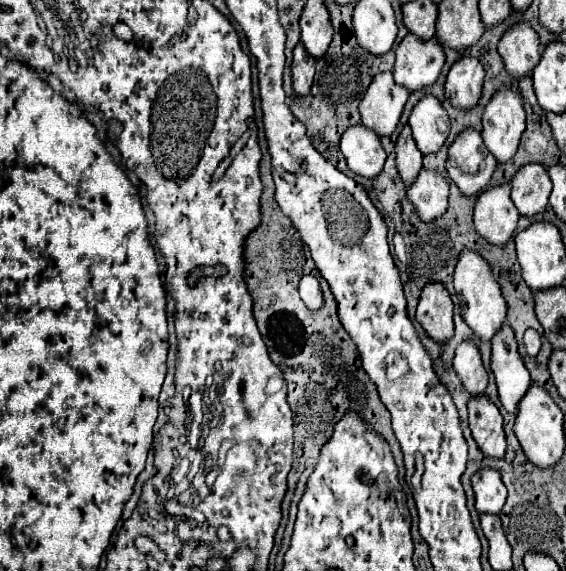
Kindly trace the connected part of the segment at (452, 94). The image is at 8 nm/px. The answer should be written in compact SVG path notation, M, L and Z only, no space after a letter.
M462 56L446 76L446 96L458 108L472 108L480 100L484 68L478 58Z

